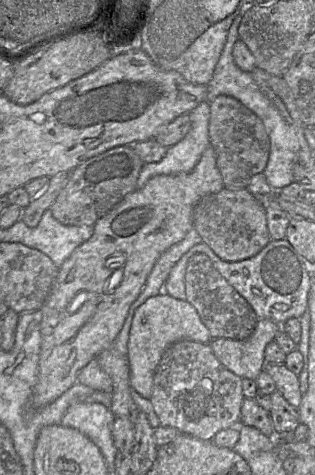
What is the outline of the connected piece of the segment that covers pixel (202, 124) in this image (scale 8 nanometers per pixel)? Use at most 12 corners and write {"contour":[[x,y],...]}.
{"contour":[[209,102],[189,112],[191,128],[159,162],[145,163],[136,189],[156,175],[188,173],[210,145]]}

